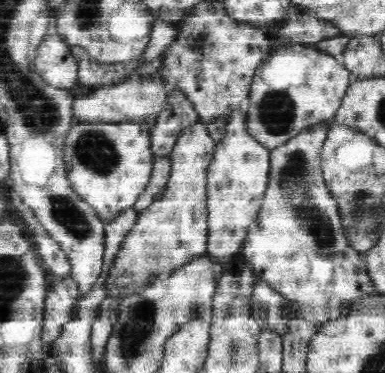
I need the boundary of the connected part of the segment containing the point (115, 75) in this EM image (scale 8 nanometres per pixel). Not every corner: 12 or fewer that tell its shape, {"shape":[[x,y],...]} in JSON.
{"shape":[[83,46],[71,47],[77,82],[100,86],[122,81],[138,64],[102,64]]}

